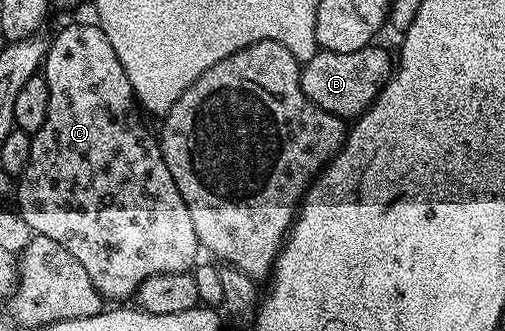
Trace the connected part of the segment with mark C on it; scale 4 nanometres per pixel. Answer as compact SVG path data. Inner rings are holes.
M97 23L70 24L54 41L50 40L44 61L48 82L48 118L32 136L28 166L16 184L16 211L28 222L35 236L60 242L92 278L92 286L103 301L126 302L138 287L156 274L190 272L199 263L200 245L188 206L176 190L172 170L164 162L159 137L142 125L134 91L112 50L112 42Z

